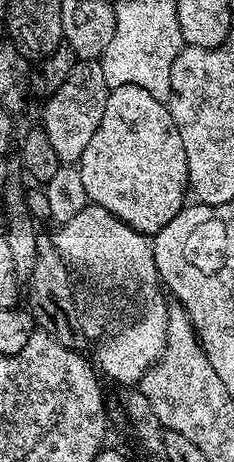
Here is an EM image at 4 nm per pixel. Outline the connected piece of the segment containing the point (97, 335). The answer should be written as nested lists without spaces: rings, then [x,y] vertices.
[[[92,203],[56,230],[57,234],[53,236],[55,248],[75,279],[75,304],[78,306],[82,332],[88,341],[98,342],[95,346],[95,360],[100,371],[121,384],[131,384],[127,386],[140,383],[144,374],[163,353],[168,334],[169,302],[161,294],[163,288],[150,239],[121,222],[109,210]]]

